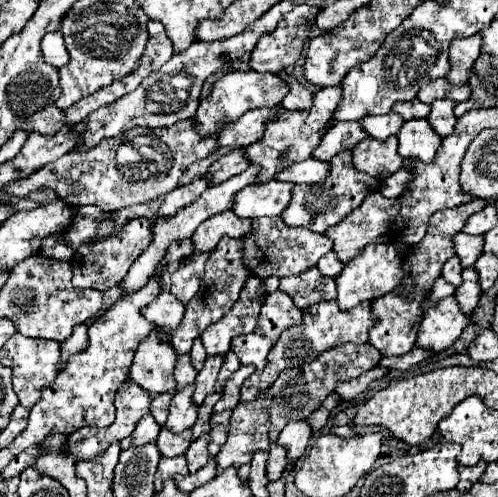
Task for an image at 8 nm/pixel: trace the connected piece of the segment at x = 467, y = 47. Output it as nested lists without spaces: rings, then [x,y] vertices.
[[[480,35],[452,41],[452,45],[450,45],[452,69],[448,73],[448,81],[452,81],[452,85],[468,85],[472,65],[480,57],[480,47],[482,47]]]

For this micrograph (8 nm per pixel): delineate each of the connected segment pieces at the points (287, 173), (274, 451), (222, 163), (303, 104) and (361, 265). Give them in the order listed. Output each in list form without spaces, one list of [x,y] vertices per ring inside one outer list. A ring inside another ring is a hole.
[[[308,157],[304,161],[298,161],[296,165],[290,165],[288,169],[282,169],[276,173],[276,179],[290,181],[290,183],[322,183],[330,173],[328,161],[316,161],[314,157]]]
[[[272,443],[270,451],[268,451],[268,467],[266,467],[268,481],[276,481],[282,475],[282,471],[286,469],[286,465],[288,465],[288,459],[286,459],[284,447],[278,443]]]
[[[236,149],[232,153],[226,153],[224,157],[220,157],[218,161],[214,161],[208,169],[208,177],[210,177],[210,183],[220,183],[220,181],[226,181],[230,179],[232,175],[238,175],[240,171],[246,171],[250,161],[244,157],[246,149]]]
[[[280,73],[280,77],[284,77],[284,81],[288,81],[290,85],[290,93],[284,97],[282,107],[286,111],[308,111],[312,107],[312,93],[302,83],[298,83],[294,77],[286,73]]]
[[[382,243],[382,245],[368,245],[364,251],[360,251],[352,261],[344,265],[344,269],[336,275],[336,287],[338,297],[336,303],[342,311],[348,311],[356,307],[362,301],[372,301],[376,297],[382,297],[386,293],[392,293],[396,285],[400,283],[404,275],[402,259],[398,255],[398,249],[394,243]]]

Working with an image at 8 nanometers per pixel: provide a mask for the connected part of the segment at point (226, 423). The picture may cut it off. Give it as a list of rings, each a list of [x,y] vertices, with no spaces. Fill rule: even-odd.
[[[226,409],[222,413],[214,413],[210,417],[210,443],[208,443],[208,453],[210,457],[214,457],[220,447],[224,445],[226,437],[228,437],[228,427],[230,427],[230,415],[232,411]]]

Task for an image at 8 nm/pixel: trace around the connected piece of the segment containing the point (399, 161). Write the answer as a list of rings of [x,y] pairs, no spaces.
[[[396,135],[388,137],[386,141],[376,141],[376,139],[368,137],[352,149],[354,167],[358,171],[364,171],[364,173],[384,181],[386,177],[390,177],[404,165],[404,159],[398,155],[396,147],[398,147]]]

